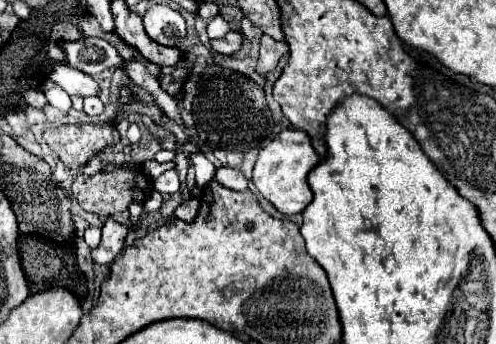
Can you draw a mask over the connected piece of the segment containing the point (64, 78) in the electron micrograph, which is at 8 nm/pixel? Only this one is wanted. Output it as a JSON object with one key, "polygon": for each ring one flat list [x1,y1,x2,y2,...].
{"polygon":[[56,62,50,72,50,80,64,88,70,96,94,96,98,94,98,84,92,76,78,72,76,68,70,68,62,62]]}

